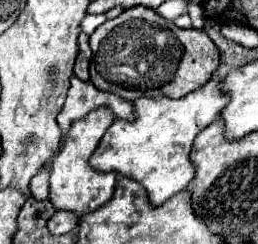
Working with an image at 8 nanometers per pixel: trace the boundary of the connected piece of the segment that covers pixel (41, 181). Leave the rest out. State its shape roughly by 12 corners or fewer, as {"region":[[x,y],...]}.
{"region":[[51,164],[46,165],[30,183],[38,201],[48,198]]}

